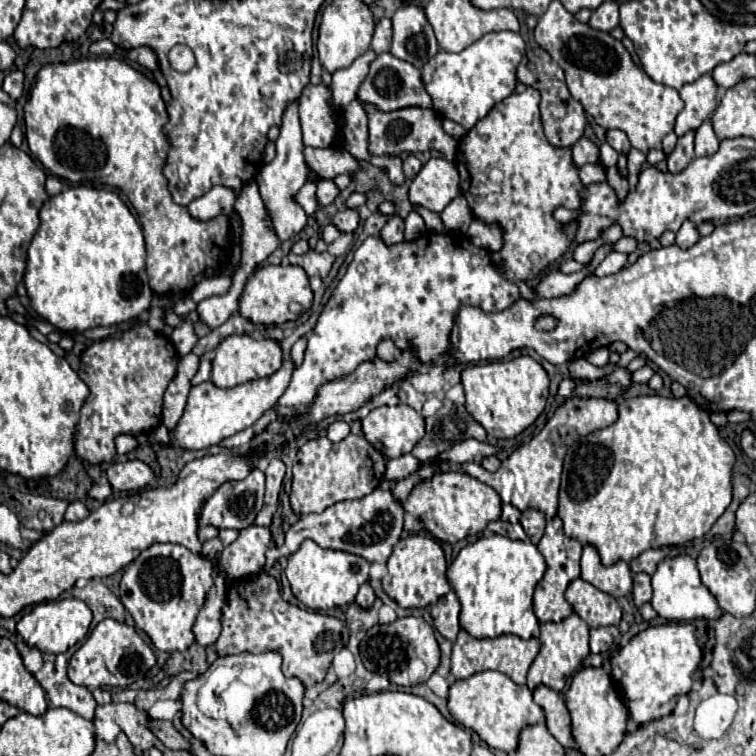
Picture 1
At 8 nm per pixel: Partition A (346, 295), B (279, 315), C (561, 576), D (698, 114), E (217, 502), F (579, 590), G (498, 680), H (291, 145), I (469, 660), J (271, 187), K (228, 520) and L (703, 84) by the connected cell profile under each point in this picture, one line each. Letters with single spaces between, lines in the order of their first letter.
A
B
C
D L
E K
F
G
H J
I

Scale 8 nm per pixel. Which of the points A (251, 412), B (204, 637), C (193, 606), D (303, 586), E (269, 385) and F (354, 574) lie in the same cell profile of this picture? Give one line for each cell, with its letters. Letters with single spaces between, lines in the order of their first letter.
A E
B
C
D F

